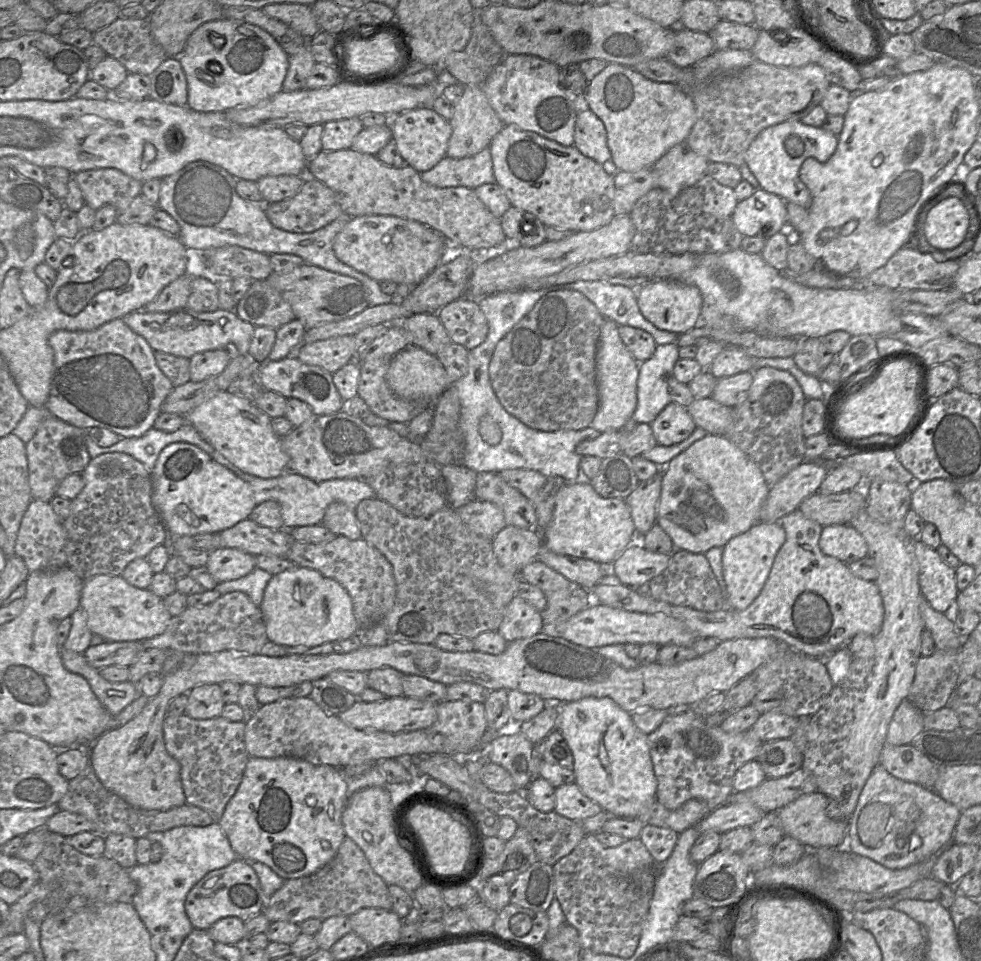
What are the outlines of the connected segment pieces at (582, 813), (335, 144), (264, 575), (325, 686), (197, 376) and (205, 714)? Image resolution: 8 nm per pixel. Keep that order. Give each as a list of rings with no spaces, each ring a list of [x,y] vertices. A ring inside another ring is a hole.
[[[573,782],[556,787],[554,811],[568,819],[582,821],[597,815],[602,808],[585,796]]]
[[[360,117],[326,122],[322,135],[322,151],[349,149],[356,135],[364,128]]]
[[[256,567],[244,577],[218,583],[214,589],[217,590],[221,596],[234,591],[243,592],[255,605],[261,606],[265,588],[272,576],[269,572]]]
[[[328,678],[317,679],[312,683],[309,697],[328,714],[338,715],[349,709],[358,699]]]
[[[227,349],[209,350],[193,355],[190,360],[190,381],[201,382],[224,371],[232,359]]]
[[[203,684],[188,693],[185,714],[193,719],[212,719],[221,716],[225,702],[220,684]]]

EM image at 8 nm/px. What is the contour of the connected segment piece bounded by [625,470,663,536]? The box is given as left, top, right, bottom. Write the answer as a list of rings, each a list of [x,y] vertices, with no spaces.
[[[660,470],[651,478],[639,482],[637,487],[625,498],[637,536],[643,536],[656,523],[662,478],[662,470]]]

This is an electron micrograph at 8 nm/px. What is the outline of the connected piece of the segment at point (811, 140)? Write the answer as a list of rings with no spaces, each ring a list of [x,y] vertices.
[[[788,120],[762,130],[745,152],[744,163],[756,177],[761,189],[808,209],[812,197],[799,178],[799,169],[808,157],[826,162],[834,154],[837,145],[838,136],[821,127],[805,125],[800,120]]]

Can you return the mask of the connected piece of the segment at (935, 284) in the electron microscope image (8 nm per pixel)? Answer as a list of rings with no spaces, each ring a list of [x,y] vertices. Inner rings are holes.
[[[902,247],[883,266],[867,277],[867,283],[886,286],[893,291],[942,290],[954,287],[954,278],[959,266],[959,262],[938,262],[931,256],[920,254],[915,249]]]

